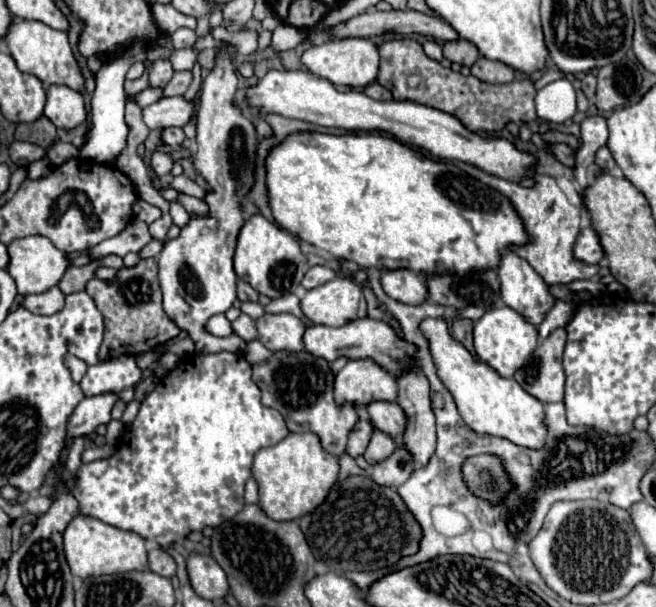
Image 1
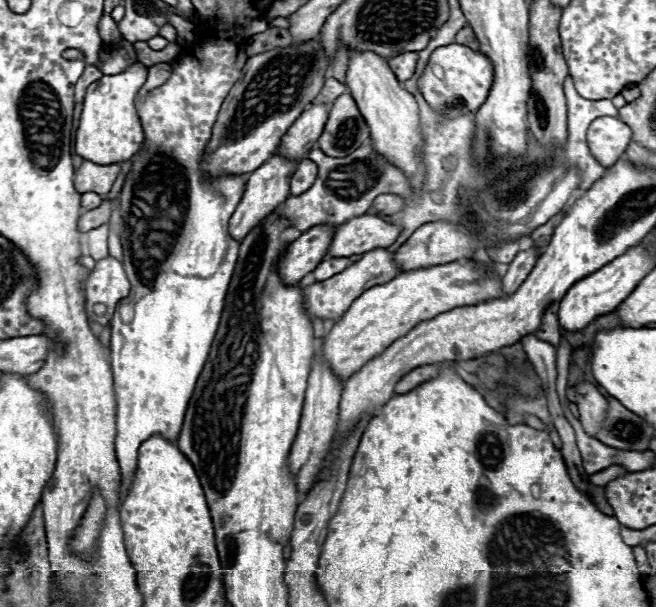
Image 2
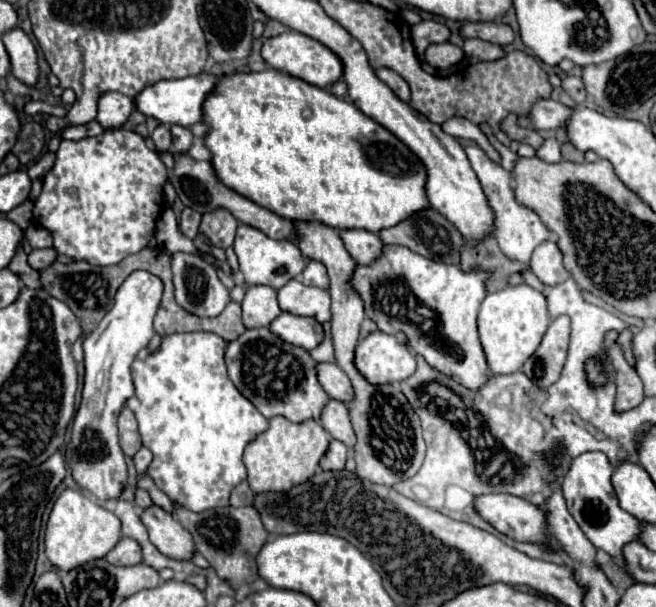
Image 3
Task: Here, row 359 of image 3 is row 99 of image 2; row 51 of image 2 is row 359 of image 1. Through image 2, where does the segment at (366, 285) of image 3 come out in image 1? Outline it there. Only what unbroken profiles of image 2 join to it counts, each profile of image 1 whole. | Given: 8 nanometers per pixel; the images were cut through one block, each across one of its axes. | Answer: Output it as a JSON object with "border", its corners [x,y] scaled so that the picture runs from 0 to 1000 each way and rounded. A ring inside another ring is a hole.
{"border":[[[646,527],[640,534],[646,554],[655,560],[655,577],[668,606],[668,619],[677,629],[677,636],[686,643],[686,649],[695,659],[698,679],[704,692],[729,715],[747,715],[771,722],[790,735],[826,741],[832,735],[835,705],[829,699],[829,666],[817,656],[811,656],[796,636],[777,623],[762,623],[744,600],[723,593],[713,577],[701,563],[695,563],[683,544],[677,527]]]}

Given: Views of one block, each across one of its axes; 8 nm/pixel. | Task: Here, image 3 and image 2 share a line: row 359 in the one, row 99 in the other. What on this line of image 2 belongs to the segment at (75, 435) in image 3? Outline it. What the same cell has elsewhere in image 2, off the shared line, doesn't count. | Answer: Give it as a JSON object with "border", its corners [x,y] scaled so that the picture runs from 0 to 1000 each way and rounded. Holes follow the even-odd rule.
{"border":[[[207,102],[195,115],[174,125],[155,125],[149,135],[134,142],[122,204],[116,214],[113,247],[119,257],[143,270],[162,273],[162,270],[183,270],[189,264],[198,264],[216,244],[220,217],[204,175],[204,161],[216,145],[216,138],[223,135],[223,122],[226,112]]]}

